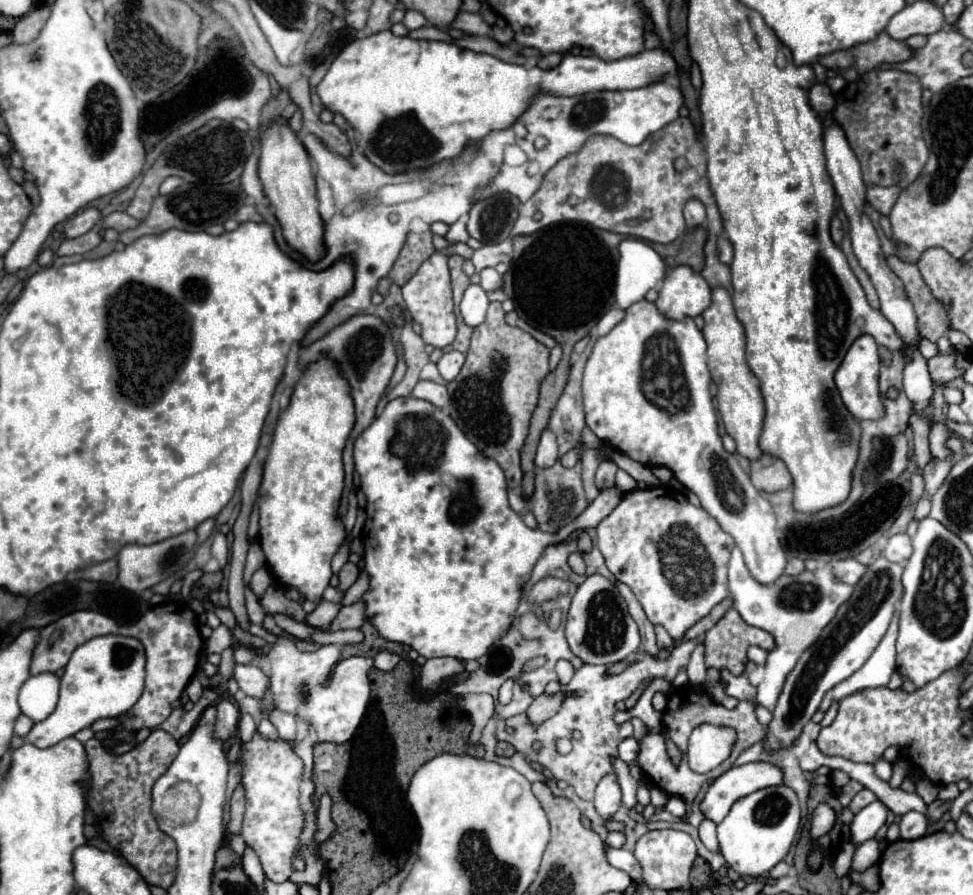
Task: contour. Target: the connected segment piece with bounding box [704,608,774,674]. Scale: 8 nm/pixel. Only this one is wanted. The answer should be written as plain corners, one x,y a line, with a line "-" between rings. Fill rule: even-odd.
730,608
712,630
704,634
706,644
706,666
708,668
728,668
732,674
742,674
748,662
746,652
750,646
774,648
774,638
766,630
748,626
740,614

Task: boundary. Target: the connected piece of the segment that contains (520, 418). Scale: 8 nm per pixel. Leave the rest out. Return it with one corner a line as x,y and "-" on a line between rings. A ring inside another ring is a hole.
490,302
486,320
474,328
460,374
446,388
450,394
450,416
484,456
500,464
508,488
514,490
522,482
520,450
528,434
530,416
538,404
540,380
550,370
550,350
528,332
508,326
504,316
502,302

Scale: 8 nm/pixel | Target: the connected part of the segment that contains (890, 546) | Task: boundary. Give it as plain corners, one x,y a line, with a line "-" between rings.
904,532
890,536
890,540
886,542
886,546
882,550
882,556
888,558
890,562
904,564
912,556
912,540
910,540
910,536
904,534

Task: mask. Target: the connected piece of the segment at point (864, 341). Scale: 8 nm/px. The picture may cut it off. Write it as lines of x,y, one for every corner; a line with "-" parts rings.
860,336
850,346
840,368
834,374
834,382
838,386
842,402
856,420
878,420
884,416
884,406
880,402
880,390
878,390
878,372
880,372
878,344
874,342
872,336

